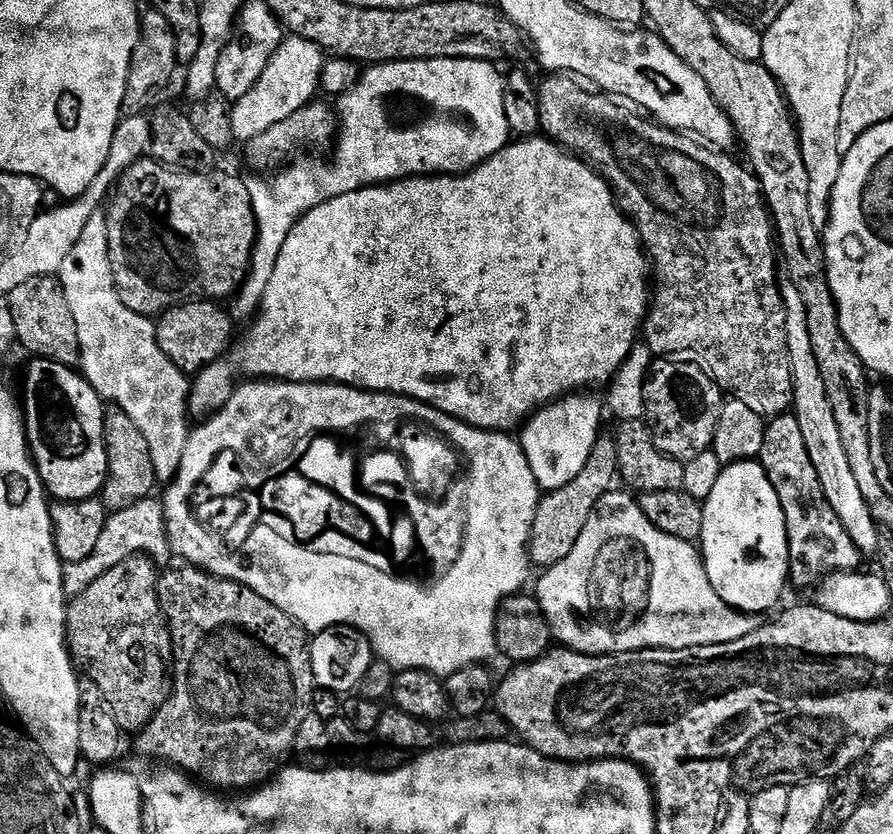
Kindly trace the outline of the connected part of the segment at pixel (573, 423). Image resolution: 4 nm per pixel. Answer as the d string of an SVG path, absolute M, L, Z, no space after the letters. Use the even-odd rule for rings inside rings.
M565 394L559 400L554 400L533 412L523 425L518 443L526 454L529 470L544 492L553 492L566 486L566 482L574 482L574 478L582 474L582 466L586 466L594 450L596 439L602 434L602 404L599 399L596 401L592 396L595 395Z

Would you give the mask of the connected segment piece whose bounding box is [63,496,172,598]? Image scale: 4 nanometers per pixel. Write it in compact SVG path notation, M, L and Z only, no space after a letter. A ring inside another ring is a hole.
M151 496L126 510L111 513L106 526L103 527L101 537L98 538L98 546L94 554L90 554L82 562L64 564L65 595L75 598L82 590L86 590L91 582L97 581L102 574L106 574L107 570L112 570L114 566L118 566L119 562L124 562L128 557L144 555L152 560L157 569L165 569L166 562L172 558L172 551L167 537L164 509L163 503L160 504L155 497Z

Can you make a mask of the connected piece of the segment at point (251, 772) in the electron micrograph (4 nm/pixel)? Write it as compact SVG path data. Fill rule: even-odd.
M195 566L183 567L176 568L173 572L170 572L171 570L165 571L158 580L158 595L162 615L166 621L167 631L170 633L170 695L168 701L154 714L151 722L140 729L135 737L135 740L137 739L136 748L142 755L149 756L152 760L165 760L168 763L165 765L195 778L213 789L244 788L240 790L255 790L269 783L272 777L281 771L282 765L285 763L283 760L288 755L290 757L293 755L298 726L302 726L304 719L313 711L312 693L316 691L317 686L312 673L310 644L306 639L304 629L291 616L287 616L282 609L271 604L266 598L262 598L254 590L250 590L245 584L240 584L236 580L223 580L221 576L212 576L204 569Z

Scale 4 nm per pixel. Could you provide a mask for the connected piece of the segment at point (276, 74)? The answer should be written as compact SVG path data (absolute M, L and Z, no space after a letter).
M289 35L280 45L258 82L242 99L231 105L232 134L237 141L247 142L266 134L270 126L278 126L285 118L290 118L298 110L313 103L320 87L320 75L324 69L325 53L317 44L303 40L301 36Z

